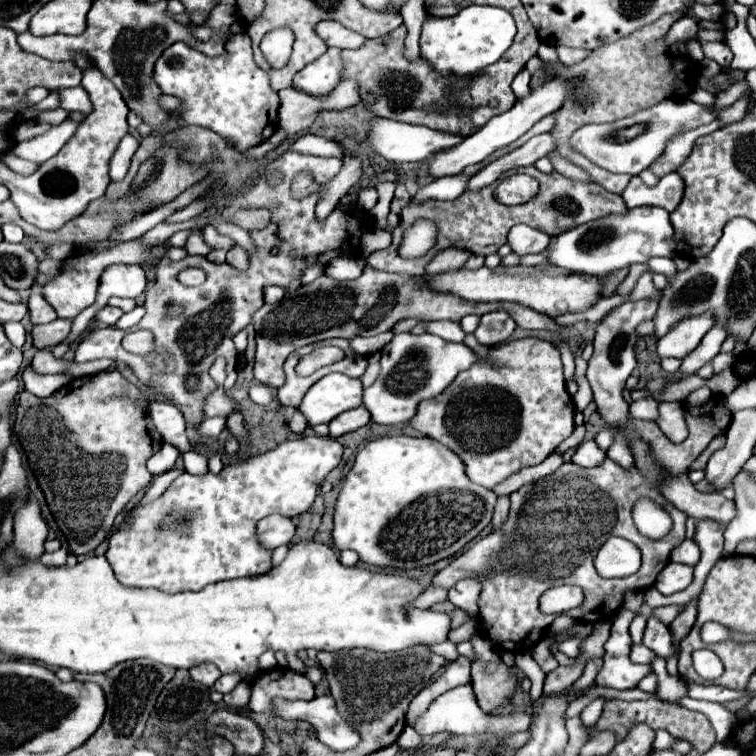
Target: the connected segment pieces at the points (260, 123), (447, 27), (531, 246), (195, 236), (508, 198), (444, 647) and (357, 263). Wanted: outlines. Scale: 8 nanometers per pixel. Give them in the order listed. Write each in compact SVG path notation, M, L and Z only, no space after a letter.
M234 34L220 56L206 56L186 42L176 42L156 62L156 84L164 94L182 100L176 110L180 126L204 126L230 140L236 150L246 152L268 140L278 124L278 92L270 88L270 78L252 58L248 34Z
M468 6L456 16L426 16L420 36L420 52L440 74L472 76L494 64L510 48L516 26L512 16L496 6Z
M518 224L512 226L508 232L508 244L512 248L512 252L524 256L524 254L538 254L546 250L546 244L550 244L550 236L534 230L526 224Z
M192 230L190 236L188 236L188 246L186 246L186 250L188 250L190 254L202 254L202 256L206 256L206 254L210 254L212 248L204 242L202 230Z
M512 174L502 180L494 192L502 204L522 204L538 194L538 180L526 174Z
M446 640L446 642L442 642L442 644L434 644L434 646L430 646L432 648L432 652L436 652L436 654L440 654L440 656L444 656L446 660L456 660L458 658L458 650L456 650L456 644L454 642L450 642L450 640Z
M342 254L342 258L334 258L324 270L326 276L334 276L336 280L352 280L358 278L364 270L364 260L360 256Z

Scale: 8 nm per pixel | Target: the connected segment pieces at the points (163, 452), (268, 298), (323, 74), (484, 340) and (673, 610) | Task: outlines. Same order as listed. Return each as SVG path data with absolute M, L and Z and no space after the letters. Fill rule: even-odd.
M162 444L162 448L148 460L147 469L154 476L164 473L174 468L178 456L180 456L178 448L170 444Z
M266 286L264 288L264 302L274 304L278 300L282 300L282 296L286 294L286 290L282 286Z
M328 48L318 60L310 62L294 76L294 86L312 96L330 94L342 76L342 58L338 48Z
M496 310L480 318L480 326L474 330L474 336L484 346L498 346L510 338L514 328L516 322L510 318L510 314Z
M680 604L680 606L660 606L660 608L652 610L652 616L668 626L682 610L684 610L684 604Z

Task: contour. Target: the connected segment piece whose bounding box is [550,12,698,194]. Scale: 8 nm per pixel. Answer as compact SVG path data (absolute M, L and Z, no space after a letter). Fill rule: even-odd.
M674 12L674 14L666 14L660 20L656 20L652 26L642 28L642 32L636 32L634 36L622 38L618 42L600 46L596 50L592 50L592 54L584 60L580 60L578 64L566 66L566 64L558 64L554 78L566 78L566 80L578 80L572 82L572 92L566 98L564 106L558 108L554 112L556 116L556 124L550 130L550 134L556 140L556 152L572 162L582 166L584 170L588 170L592 174L592 178L604 186L608 192L614 194L622 194L624 188L630 182L630 174L614 174L608 172L596 164L592 164L586 156L574 152L570 148L570 136L574 130L578 130L584 124L590 122L616 122L620 118L626 118L634 112L638 112L640 108L648 108L654 106L670 96L680 96L686 98L690 96L690 92L696 88L696 78L698 78L698 66L692 64L692 60L688 56L676 56L670 52L662 52L656 56L648 56L644 52L646 44L652 42L664 42L670 26L680 20L684 16L684 12ZM588 78L588 82L584 82Z

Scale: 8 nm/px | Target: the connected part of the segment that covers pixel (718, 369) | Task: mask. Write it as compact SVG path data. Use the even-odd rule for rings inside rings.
M732 352L719 353L712 360L714 374L720 374L725 369L731 367L734 360L735 360L735 357Z

